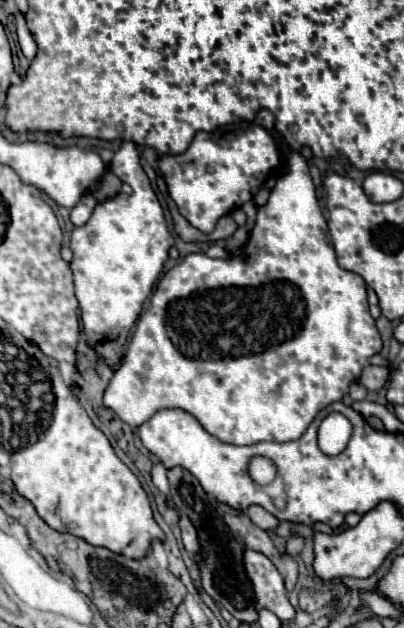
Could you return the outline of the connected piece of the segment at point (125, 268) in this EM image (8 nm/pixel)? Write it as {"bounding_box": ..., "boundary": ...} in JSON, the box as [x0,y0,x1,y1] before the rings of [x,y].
{"bounding_box":[71,142,173,366],"boundary":[[[123,142],[109,166],[119,166],[117,176],[131,184],[133,194],[117,192],[115,196],[105,198],[95,206],[89,222],[73,230],[71,250],[75,258],[71,270],[89,342],[109,366],[119,366],[121,348],[169,258],[167,250],[173,246],[173,238],[149,178],[141,170],[139,148],[133,142]]]}

